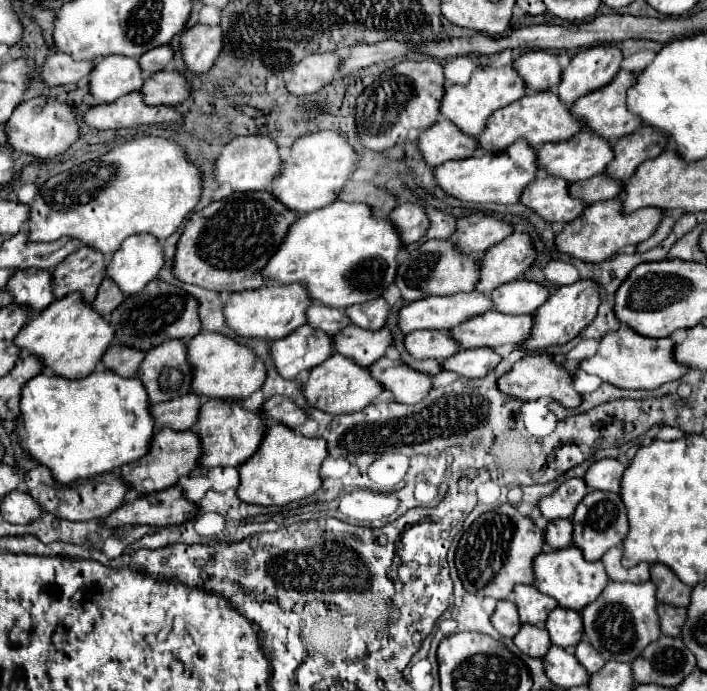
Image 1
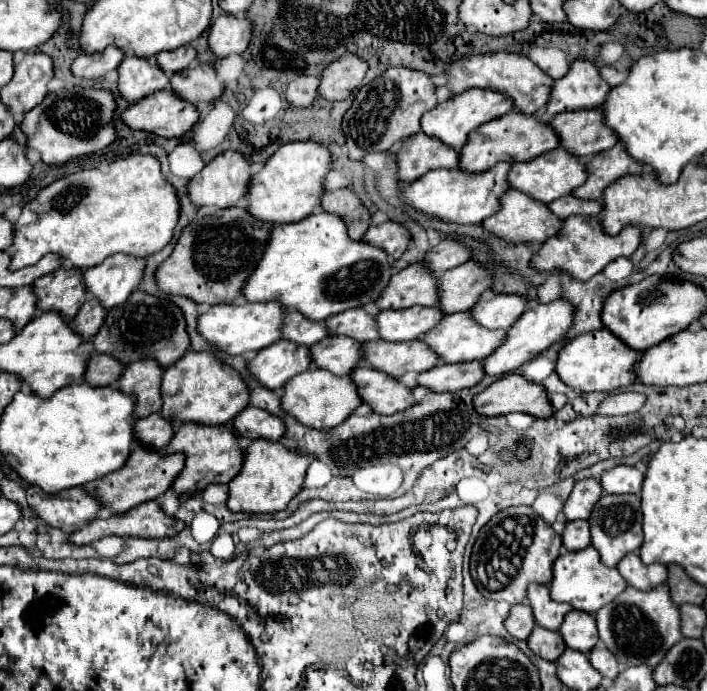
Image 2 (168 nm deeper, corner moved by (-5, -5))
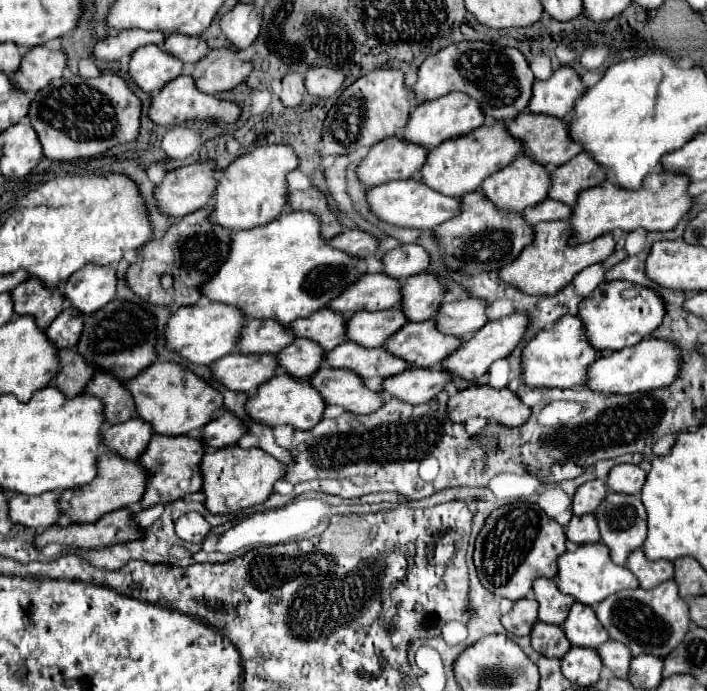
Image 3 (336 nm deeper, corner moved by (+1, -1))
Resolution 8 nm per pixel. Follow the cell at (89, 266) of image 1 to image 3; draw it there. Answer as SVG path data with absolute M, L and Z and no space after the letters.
M26 279L12 291L14 313L32 315L40 329L46 329L64 309L64 295L58 287L44 287L40 279Z

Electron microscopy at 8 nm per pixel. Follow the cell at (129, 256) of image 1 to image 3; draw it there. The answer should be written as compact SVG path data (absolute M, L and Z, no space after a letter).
M82 267L64 287L64 297L80 313L94 313L116 297L116 269L108 267Z

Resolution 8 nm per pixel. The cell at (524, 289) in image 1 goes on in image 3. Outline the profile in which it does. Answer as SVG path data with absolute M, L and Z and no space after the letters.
M468 297L464 301L442 303L434 317L436 317L440 331L448 335L468 337L468 335L474 335L488 321L486 307L488 303L484 299Z

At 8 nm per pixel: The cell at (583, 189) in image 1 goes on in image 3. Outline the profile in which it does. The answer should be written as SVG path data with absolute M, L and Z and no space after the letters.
M544 199L538 205L524 209L522 213L528 223L536 225L540 221L558 221L558 219L566 221L566 219L570 219L572 207L568 207L566 203L556 203L556 199Z

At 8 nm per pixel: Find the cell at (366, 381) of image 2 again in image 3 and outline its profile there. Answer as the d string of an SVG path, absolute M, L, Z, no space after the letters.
M322 365L312 379L312 385L322 393L328 405L342 405L356 415L368 415L384 405L380 393L370 391L364 381L348 369Z

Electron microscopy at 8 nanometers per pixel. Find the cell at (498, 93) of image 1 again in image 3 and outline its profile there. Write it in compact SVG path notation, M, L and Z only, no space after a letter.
M452 91L452 93L448 93L448 95L440 97L440 99L432 99L432 101L420 103L410 113L410 121L404 127L404 131L400 133L400 137L404 141L412 141L412 143L424 145L426 149L434 149L442 141L460 137L464 133L470 133L476 127L480 127L482 123L484 123L484 111L480 111L480 103L476 103L476 99L472 99L470 95L464 95L460 91Z

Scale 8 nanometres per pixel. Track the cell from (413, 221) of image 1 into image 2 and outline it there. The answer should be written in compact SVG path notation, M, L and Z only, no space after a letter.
M386 221L376 227L370 227L364 233L362 241L386 251L386 255L392 259L400 259L400 255L406 251L406 247L410 243L410 235L402 225L398 225L394 221Z

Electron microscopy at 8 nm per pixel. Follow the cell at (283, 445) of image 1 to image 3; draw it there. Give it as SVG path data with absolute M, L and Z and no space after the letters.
M240 445L224 447L224 449L210 449L202 459L202 475L204 475L204 495L206 495L206 509L210 513L234 513L246 507L260 505L268 501L274 493L274 483L286 475L286 465L262 449L244 449Z

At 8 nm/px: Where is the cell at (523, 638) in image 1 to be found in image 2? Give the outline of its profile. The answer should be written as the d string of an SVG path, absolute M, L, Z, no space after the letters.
M538 625L534 627L532 635L528 637L528 645L534 651L534 655L538 655L546 661L556 661L566 649L566 643L558 631L550 631L550 629L544 629Z

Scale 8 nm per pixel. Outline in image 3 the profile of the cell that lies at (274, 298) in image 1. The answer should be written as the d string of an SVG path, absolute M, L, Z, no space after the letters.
M210 301L204 305L200 303L192 307L178 307L166 325L166 343L188 361L210 365L236 349L236 335L240 335L240 327L244 327L244 321L244 315L240 317L240 313L226 303Z

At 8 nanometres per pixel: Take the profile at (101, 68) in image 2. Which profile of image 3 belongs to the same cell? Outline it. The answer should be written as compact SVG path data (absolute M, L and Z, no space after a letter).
M142 29L122 31L118 35L110 35L98 41L92 51L92 57L98 61L118 61L120 57L134 53L142 45L150 45L150 43L162 45L164 39L166 35L160 31L142 31Z

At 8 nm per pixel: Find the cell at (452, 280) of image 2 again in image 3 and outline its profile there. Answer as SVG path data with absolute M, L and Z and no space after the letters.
M420 273L402 281L402 303L410 321L426 321L434 317L444 301L446 287L432 273Z

